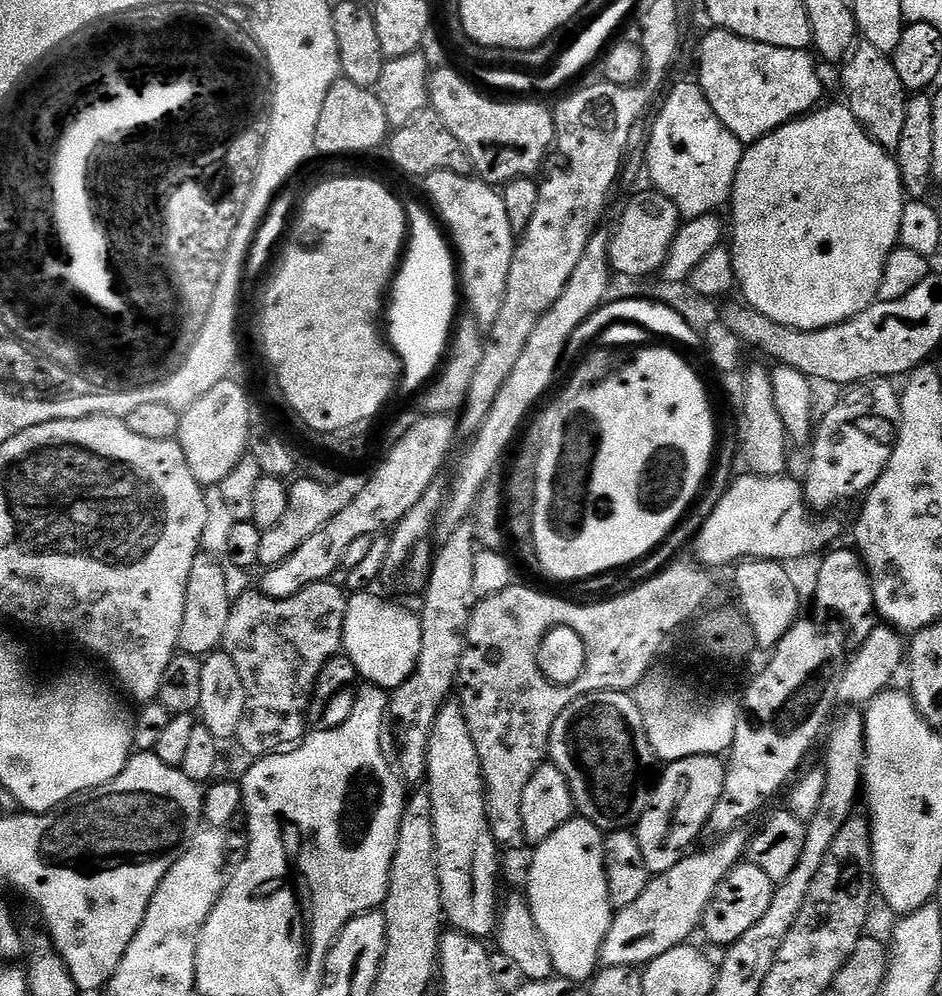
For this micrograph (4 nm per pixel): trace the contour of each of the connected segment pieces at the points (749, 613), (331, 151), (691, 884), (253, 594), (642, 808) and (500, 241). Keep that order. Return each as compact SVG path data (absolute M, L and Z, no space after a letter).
M745 560L736 567L736 590L741 611L751 626L753 643L765 652L776 648L801 615L800 592L783 563L775 560Z
M338 79L330 86L330 94L326 94L326 102L322 102L322 115L316 127L316 152L325 152L328 156L340 156L343 152L368 152L385 143L390 136L390 125L386 118L386 110L382 106L379 95L371 88L354 86L354 82Z
M743 827L735 828L701 852L689 851L677 864L670 866L670 870L655 873L642 895L613 915L610 930L602 942L600 964L606 968L639 969L654 958L662 958L666 950L689 943L703 925L704 915L716 897L718 886L722 886L726 874L737 868L747 855L750 836L744 831Z
M321 582L319 584L308 584L300 589L298 594L294 594L290 598L270 598L259 590L249 590L246 594L242 594L242 598L234 601L230 610L230 618L226 621L226 634L222 651L230 658L234 658L234 666L238 666L238 674L242 678L242 686L246 686L246 710L242 714L242 722L238 726L234 740L240 743L240 748L246 755L252 756L248 758L259 758L261 756L270 756L273 752L287 749L289 746L295 746L304 739L309 731L310 725L310 709L312 707L312 692L316 688L318 682L318 674L322 674L322 670L326 666L326 662L330 662L332 656L341 655L343 644L343 619L346 618L348 608L348 599L345 589L336 585L336 582Z
M591 692L582 698L578 698L570 706L566 706L566 710L562 710L562 714L558 714L554 724L554 730L548 743L548 760L556 764L558 770L562 770L562 774L566 774L566 780L570 782L570 790L576 803L577 813L605 833L631 829L640 821L642 814L646 814L646 810L652 805L652 793L654 791L654 772L652 776L652 767L657 767L658 761L656 753L652 751L650 746L648 728L644 725L642 710L637 706L635 699L627 692Z
M435 172L423 177L422 184L433 206L440 211L441 218L452 231L452 240L456 243L455 251L458 253L458 280L462 285L463 303L464 300L468 303L469 310L473 312L469 313L477 324L490 326L498 318L498 310L502 310L502 298L506 294L506 282L510 278L510 266L518 243L517 233L512 231L512 223L506 214L504 197L493 185L485 184L475 175L463 172Z

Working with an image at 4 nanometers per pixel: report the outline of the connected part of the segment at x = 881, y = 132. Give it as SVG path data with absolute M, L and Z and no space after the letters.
M861 43L852 49L842 65L840 80L844 83L846 106L858 118L858 122L868 131L868 137L882 147L895 150L902 142L902 130L906 127L906 106L910 99L907 88L902 86L902 78L898 78L898 70L894 70L891 55L882 50L874 50L874 46Z

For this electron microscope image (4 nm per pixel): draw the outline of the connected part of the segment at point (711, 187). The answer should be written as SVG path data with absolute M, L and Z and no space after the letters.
M699 83L678 84L664 102L664 106L652 124L652 134L648 138L646 151L646 176L652 179L651 187L660 192L670 202L678 206L681 217L706 216L715 213L729 203L734 186L734 178L738 174L738 166L744 157L745 145L714 114L714 106L706 98Z

